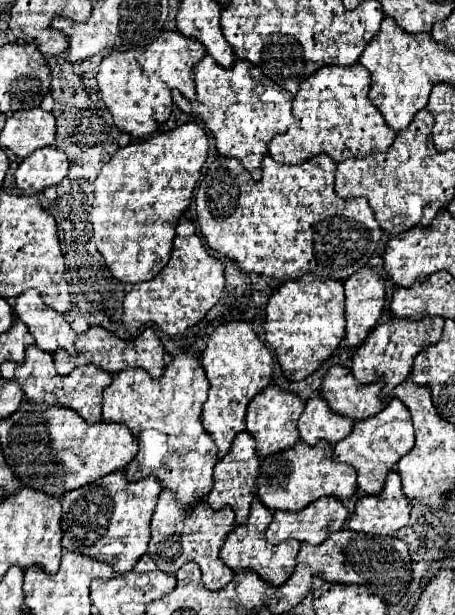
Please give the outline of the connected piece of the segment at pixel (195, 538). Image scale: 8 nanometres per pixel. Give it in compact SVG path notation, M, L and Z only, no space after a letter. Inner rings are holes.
M161 492L153 520L151 520L151 542L149 542L149 556L157 564L161 572L175 574L185 562L197 562L203 572L203 586L207 590L221 590L233 580L233 570L225 568L223 560L219 558L219 550L225 544L227 534L235 528L235 516L231 508L211 510L205 502L197 504L191 514L177 508L173 492Z

